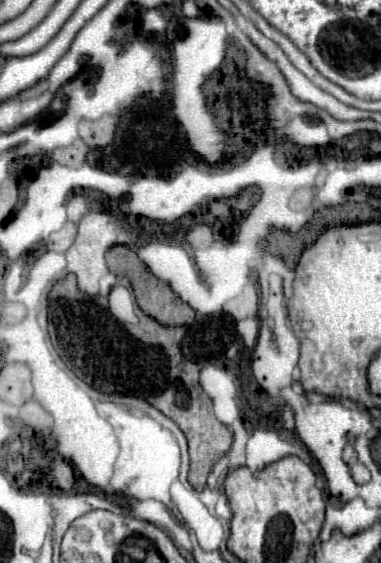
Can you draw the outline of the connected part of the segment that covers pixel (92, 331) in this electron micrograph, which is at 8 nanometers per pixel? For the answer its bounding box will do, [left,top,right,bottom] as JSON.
[48,275,232,491]

